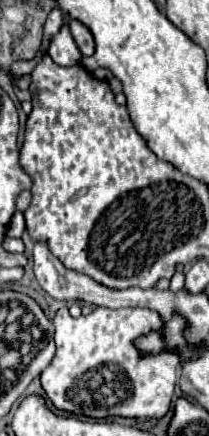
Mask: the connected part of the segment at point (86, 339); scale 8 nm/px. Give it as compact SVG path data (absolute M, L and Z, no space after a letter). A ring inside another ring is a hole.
M60 308L52 322L56 328L56 354L40 378L46 398L58 410L90 418L166 416L180 372L180 356L140 358L132 346L132 338L148 334L148 330L156 330L164 322L160 314L148 308L94 308L88 316L72 318L68 308Z

